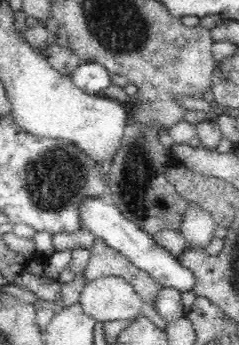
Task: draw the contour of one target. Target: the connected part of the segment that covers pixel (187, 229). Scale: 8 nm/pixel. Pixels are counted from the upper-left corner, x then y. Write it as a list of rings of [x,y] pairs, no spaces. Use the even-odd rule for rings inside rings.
[[[189,205],[187,213],[183,215],[181,235],[185,237],[187,245],[193,249],[205,251],[217,237],[217,223],[205,209],[197,205]]]

